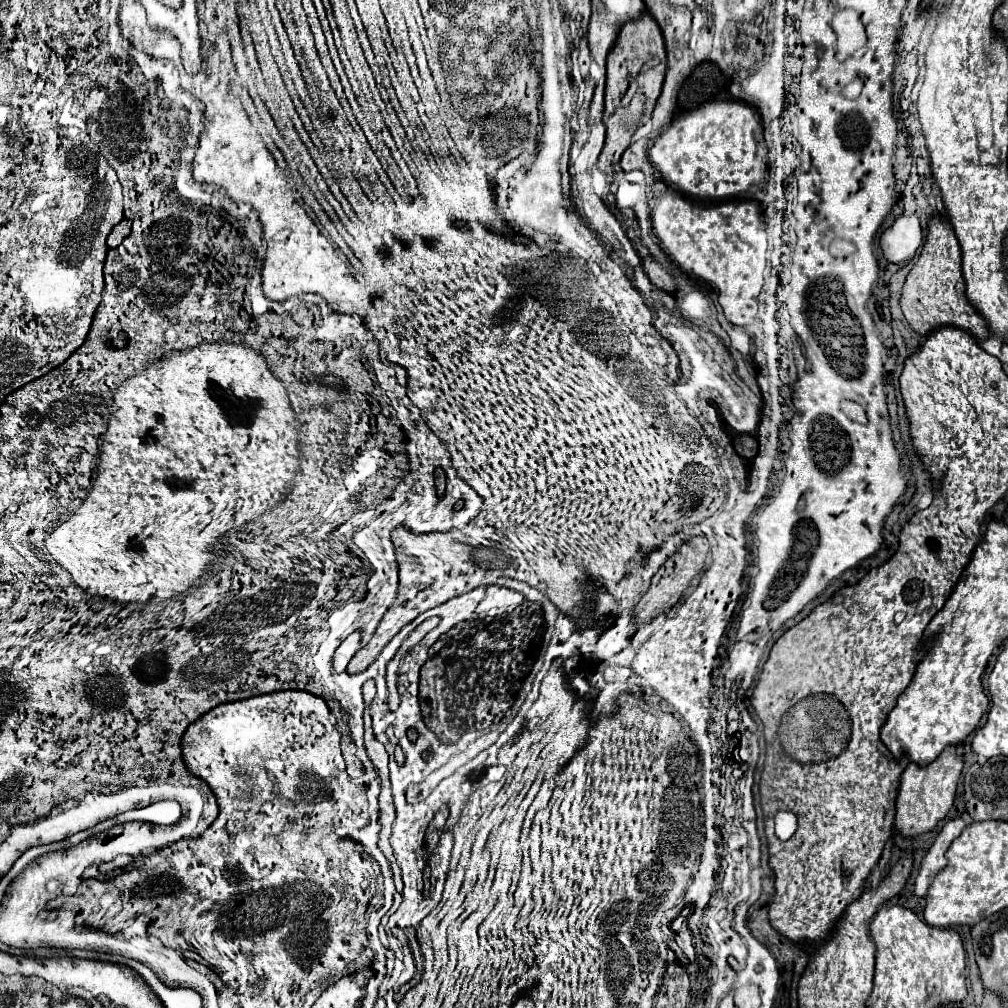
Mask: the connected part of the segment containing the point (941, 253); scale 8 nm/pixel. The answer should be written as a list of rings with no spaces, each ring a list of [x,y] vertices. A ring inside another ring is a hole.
[[[945,215],[929,217],[923,251],[903,285],[901,309],[909,325],[923,337],[941,325],[961,327],[977,339],[989,337],[985,319],[971,307],[971,303],[965,297],[965,281],[961,273],[961,245]]]

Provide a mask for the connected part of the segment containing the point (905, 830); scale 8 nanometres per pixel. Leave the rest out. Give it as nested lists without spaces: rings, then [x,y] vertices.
[[[947,747],[927,767],[919,767],[915,763],[907,765],[907,769],[901,775],[901,787],[897,795],[897,815],[895,815],[895,827],[905,839],[925,835],[931,829],[935,829],[941,819],[945,819],[945,815],[953,807],[961,769],[963,769],[963,759],[957,755],[955,747]]]

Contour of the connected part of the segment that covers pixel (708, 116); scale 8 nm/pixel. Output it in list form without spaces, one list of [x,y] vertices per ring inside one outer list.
[[[711,101],[705,103],[701,109],[687,113],[685,117],[675,121],[665,133],[661,133],[661,137],[655,141],[655,145],[649,151],[649,159],[655,165],[655,169],[663,175],[663,179],[671,185],[677,185],[683,193],[695,197],[721,199],[749,189],[757,189],[761,177],[765,177],[767,167],[763,155],[767,155],[767,147],[763,143],[761,149],[761,137],[763,137],[761,121],[751,107],[739,101]]]

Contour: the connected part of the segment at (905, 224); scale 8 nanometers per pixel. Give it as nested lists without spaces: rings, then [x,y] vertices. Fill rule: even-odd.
[[[915,215],[899,217],[887,231],[883,231],[879,245],[883,255],[891,263],[911,261],[923,241],[923,231],[919,219]]]

